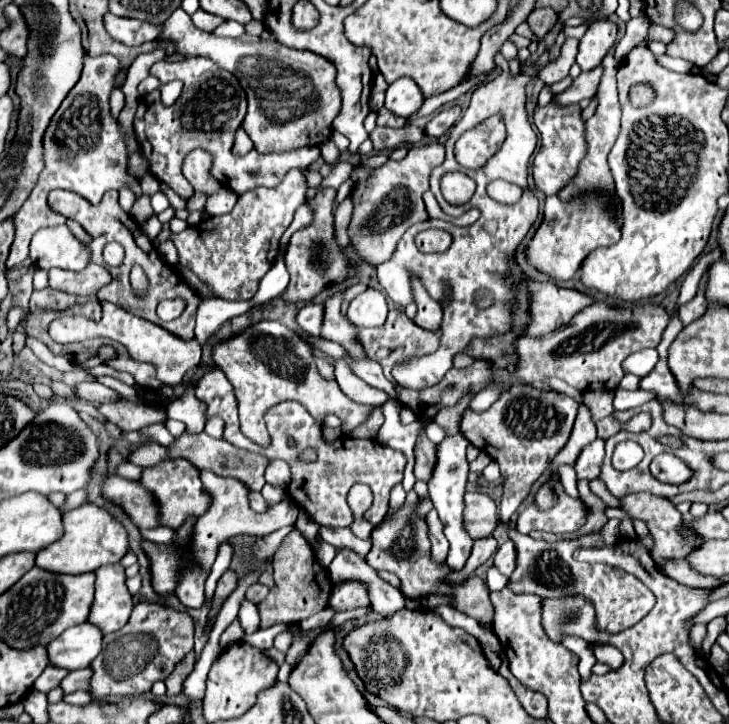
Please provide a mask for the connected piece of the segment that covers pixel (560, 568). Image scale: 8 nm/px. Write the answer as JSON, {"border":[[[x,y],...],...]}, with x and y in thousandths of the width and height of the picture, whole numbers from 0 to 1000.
{"border":[[[844,715],[827,727],[824,738],[808,738],[791,746],[770,746],[756,751],[748,746],[717,740],[709,732],[698,732],[698,743],[706,749],[709,757],[709,785],[698,798],[698,809],[709,820],[737,820],[742,826],[772,826],[797,820],[816,840],[819,870],[835,876],[849,876],[871,865],[898,837],[898,823],[893,820],[893,815],[868,793],[835,779],[802,779],[786,773],[786,760],[791,754],[841,751],[849,743],[849,718]]]}

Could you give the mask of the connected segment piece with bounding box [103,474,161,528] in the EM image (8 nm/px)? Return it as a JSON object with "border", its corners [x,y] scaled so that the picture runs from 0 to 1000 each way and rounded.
{"border":[[[150,657],[141,671],[141,682],[147,691],[169,699],[169,704],[180,713],[180,718],[191,729],[215,729],[218,727],[218,696],[213,685],[193,671],[188,663],[174,663],[166,657]]]}

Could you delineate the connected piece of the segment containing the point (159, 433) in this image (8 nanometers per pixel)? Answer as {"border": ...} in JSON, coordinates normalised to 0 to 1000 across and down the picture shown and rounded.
{"border":[[[210,586],[189,594],[195,601],[203,602],[207,608],[218,610],[222,616],[233,616],[239,610],[239,604],[232,598],[224,586]]]}

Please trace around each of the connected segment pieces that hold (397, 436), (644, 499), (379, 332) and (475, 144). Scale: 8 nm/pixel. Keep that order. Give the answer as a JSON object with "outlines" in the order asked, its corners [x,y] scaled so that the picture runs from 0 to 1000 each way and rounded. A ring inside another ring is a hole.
{"outlines":[[[[531,552],[525,558],[525,572],[528,572],[528,586],[523,588],[517,608],[523,613],[539,616],[547,624],[553,624],[553,630],[558,633],[558,644],[556,644],[556,660],[553,660],[553,671],[561,680],[572,660],[567,655],[567,644],[569,644],[569,630],[567,630],[567,616],[569,616],[569,605],[575,597],[572,586],[553,586],[550,583],[547,570],[550,558],[543,552]]],[[[888,680],[860,682],[860,685],[852,688],[852,702],[866,715],[882,718],[890,727],[890,732],[893,732],[893,738],[898,743],[898,751],[896,751],[896,760],[893,760],[896,773],[923,773],[923,771],[940,773],[951,760],[956,760],[951,746],[937,743],[937,738],[934,738],[934,732],[937,732],[937,713],[931,710],[931,704],[920,693],[915,693],[915,688],[896,685],[896,682],[888,682]]],[[[536,428],[534,439],[525,450],[520,453],[509,453],[509,456],[492,456],[492,467],[506,489],[506,494],[517,497],[525,506],[525,514],[531,517],[531,522],[536,522],[536,508],[550,500],[550,497],[561,497],[567,494],[567,489],[591,489],[602,481],[602,467],[597,467],[594,459],[586,459],[575,450],[567,448],[564,439],[558,439],[558,434],[553,428]]],[[[684,160],[668,163],[652,180],[635,185],[624,199],[624,218],[635,232],[654,235],[687,204],[693,193],[693,174]]]]}

